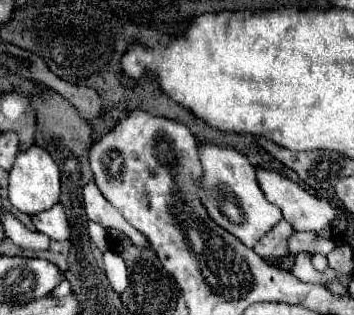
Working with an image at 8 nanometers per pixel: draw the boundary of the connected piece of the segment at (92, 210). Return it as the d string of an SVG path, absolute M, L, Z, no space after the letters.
M93 180L87 182L83 188L83 204L85 204L85 212L87 212L89 220L101 224L103 228L121 230L131 238L131 242L135 246L149 248L149 240L145 236L141 236L139 230L133 230L133 226L123 220L123 216L105 200L105 196L99 192L99 188Z

